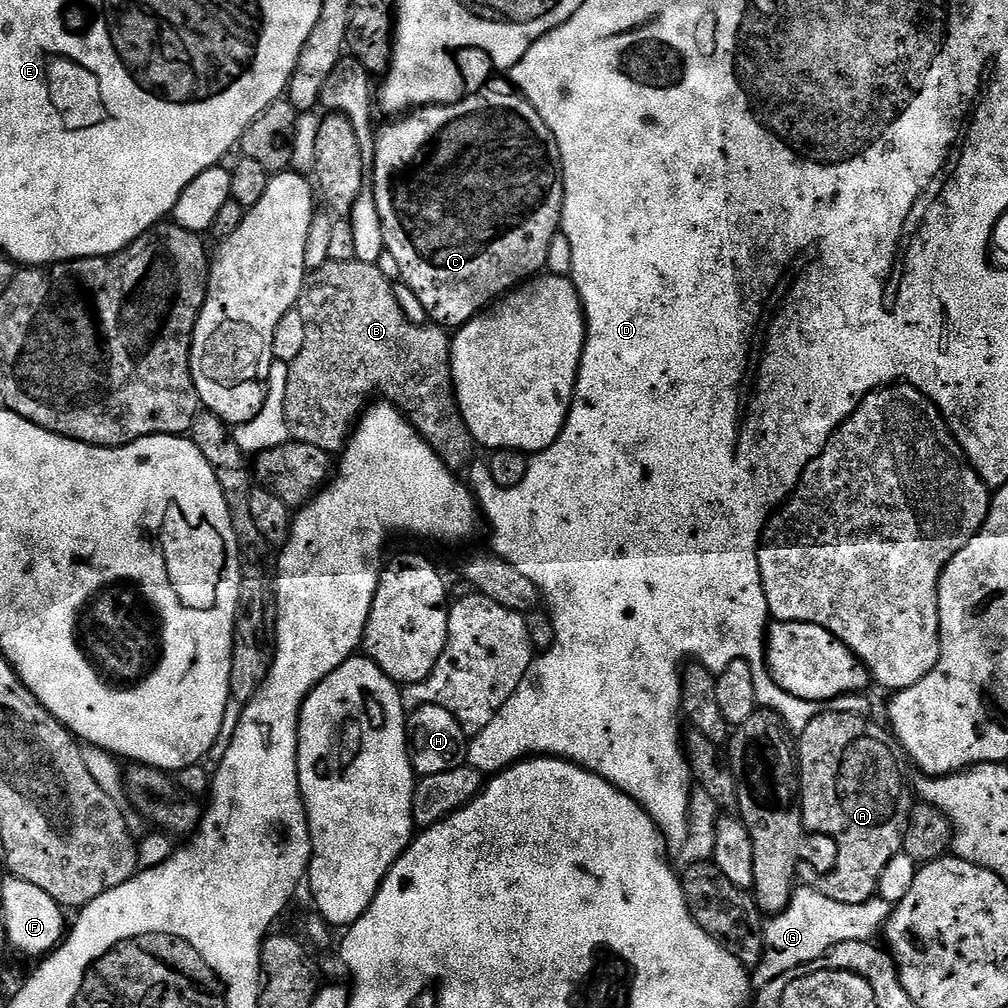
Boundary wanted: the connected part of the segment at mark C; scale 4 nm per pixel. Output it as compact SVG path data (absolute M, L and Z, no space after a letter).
M484 88L481 92L465 95L454 104L430 104L427 108L417 108L407 114L401 115L393 124L388 124L384 129L382 127L376 132L377 154L374 156L374 166L370 170L370 189L373 192L374 202L377 203L379 217L382 222L382 234L384 235L384 252L392 255L392 260L396 263L396 268L400 271L399 279L409 287L410 290L418 296L425 312L428 314L428 320L431 323L445 330L459 330L463 324L468 324L475 316L480 315L485 308L489 307L493 302L500 299L501 296L512 291L513 288L533 279L537 274L545 271L548 255L550 254L550 242L554 242L554 238L561 235L562 225L560 219L564 213L564 173L560 171L560 151L554 142L554 134L550 134L550 130L546 126L546 122L542 122L542 118L534 110L534 106L530 106L530 102L525 100L523 96L512 92L499 92L496 88Z

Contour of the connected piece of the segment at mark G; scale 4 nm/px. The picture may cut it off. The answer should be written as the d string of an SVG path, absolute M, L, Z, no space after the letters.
M799 885L792 894L786 910L775 913L764 928L764 950L756 967L751 971L750 982L755 989L764 988L776 981L782 974L809 964L828 951L845 942L862 941L869 943L880 933L894 905L879 896L864 903L836 902L826 897L813 885Z

